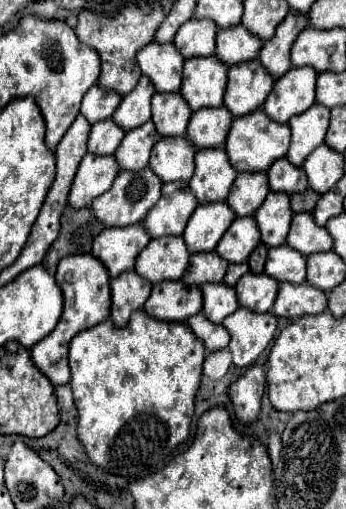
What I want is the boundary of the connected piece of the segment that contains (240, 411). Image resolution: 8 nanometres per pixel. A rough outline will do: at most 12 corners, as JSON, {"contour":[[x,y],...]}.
{"contour":[[253,365],[229,389],[237,419],[261,411],[265,367]]}

